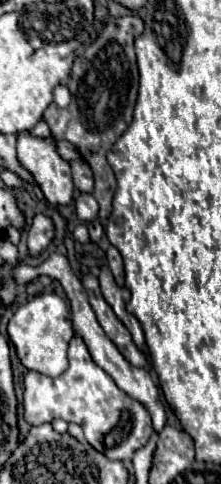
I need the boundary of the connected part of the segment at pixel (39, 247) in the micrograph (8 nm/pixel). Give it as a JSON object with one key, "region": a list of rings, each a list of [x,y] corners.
{"region":[[[43,213],[35,215],[33,221],[31,221],[29,239],[27,239],[31,255],[39,255],[51,243],[53,237],[55,237],[55,223],[53,223],[53,219],[43,215]]]}

